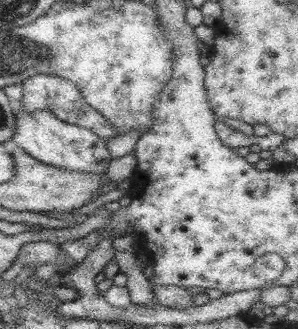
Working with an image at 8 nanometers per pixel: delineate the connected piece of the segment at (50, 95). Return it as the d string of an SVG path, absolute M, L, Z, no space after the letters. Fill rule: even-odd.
M34 75L22 82L23 97L21 98L22 109L25 112L33 112L33 110L51 111L53 116L57 116L59 120L69 124L75 124L83 128L88 128L97 136L105 139L105 142L111 137L117 136L117 128L105 118L100 112L97 112L87 101L83 99L79 87L70 80L52 76L52 75Z

